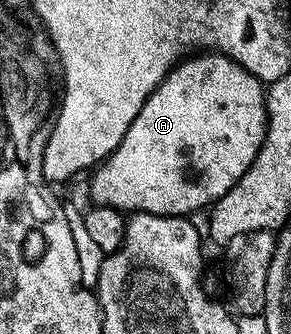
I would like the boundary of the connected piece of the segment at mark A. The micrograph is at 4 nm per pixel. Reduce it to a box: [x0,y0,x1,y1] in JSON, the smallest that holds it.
[89,53,266,217]

